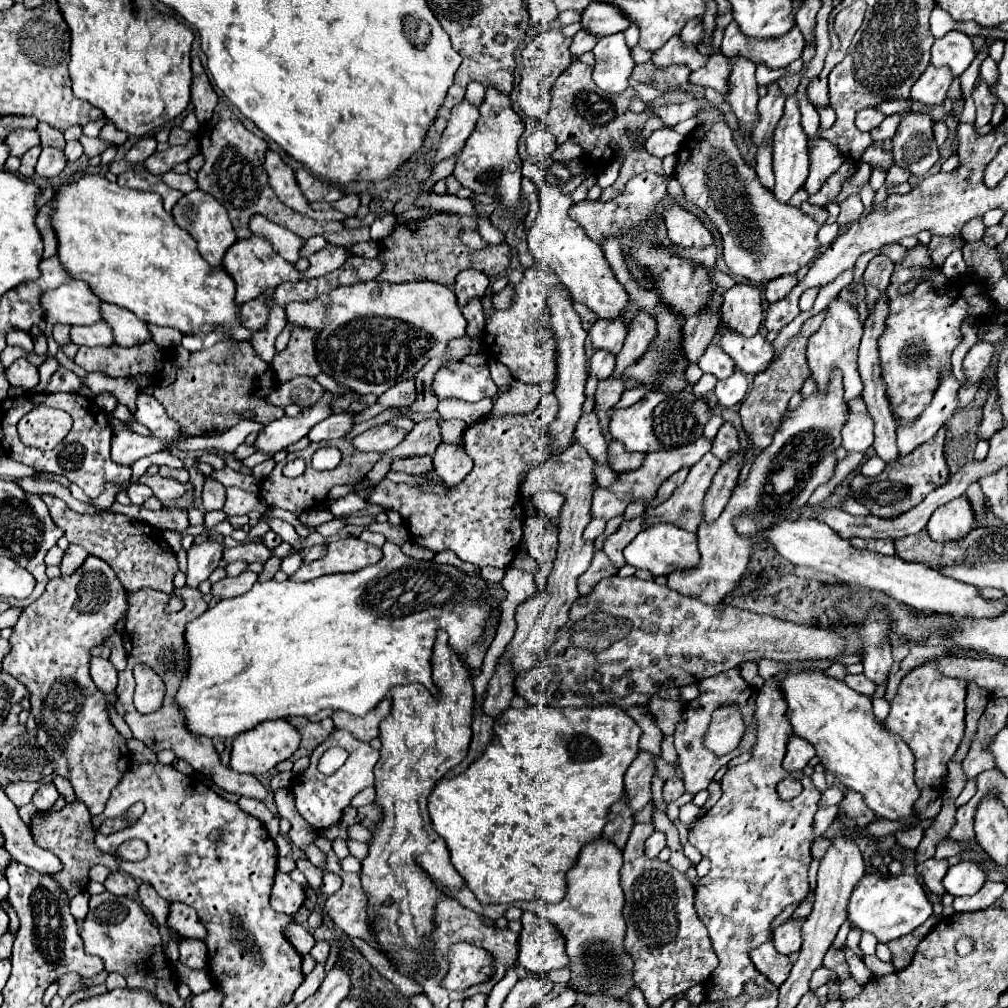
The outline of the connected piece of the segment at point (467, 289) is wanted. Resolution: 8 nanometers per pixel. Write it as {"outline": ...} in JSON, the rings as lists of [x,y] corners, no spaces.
{"outline":[[[464,270],[456,276],[454,294],[460,306],[466,306],[472,298],[482,298],[488,288],[488,276],[476,270]]]}

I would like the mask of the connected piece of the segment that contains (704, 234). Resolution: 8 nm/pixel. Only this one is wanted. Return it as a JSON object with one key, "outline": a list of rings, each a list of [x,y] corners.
{"outline":[[[672,204],[664,212],[664,220],[668,228],[668,238],[678,248],[704,248],[714,242],[706,226],[678,204]]]}

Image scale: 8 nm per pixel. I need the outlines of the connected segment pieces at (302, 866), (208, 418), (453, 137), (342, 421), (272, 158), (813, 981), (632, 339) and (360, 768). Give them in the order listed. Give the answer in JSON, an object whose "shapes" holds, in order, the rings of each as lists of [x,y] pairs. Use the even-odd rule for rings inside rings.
{"shapes":[[[[298,858],[296,868],[306,876],[308,884],[312,888],[320,888],[320,884],[322,884],[322,870],[320,868],[316,868],[308,858]]],[[[224,340],[210,350],[200,350],[178,370],[176,382],[170,386],[158,386],[154,398],[166,408],[166,412],[180,424],[188,436],[214,436],[240,422],[238,412],[256,412],[256,422],[268,424],[284,416],[284,408],[272,406],[264,400],[268,392],[276,388],[272,366],[260,360],[248,342]]],[[[462,100],[462,104],[458,104],[452,110],[452,116],[440,136],[440,144],[436,148],[434,154],[434,164],[442,162],[444,158],[454,156],[466,142],[466,138],[472,134],[472,130],[476,128],[476,120],[478,120],[478,108],[468,104],[466,100]]],[[[348,412],[334,414],[322,422],[318,422],[310,432],[308,438],[312,442],[322,442],[322,440],[334,440],[334,438],[344,438],[354,426],[354,418]]],[[[268,152],[266,154],[266,162],[264,168],[268,172],[270,178],[270,186],[274,188],[274,192],[278,194],[278,198],[290,206],[292,210],[300,212],[300,214],[308,214],[314,220],[344,220],[346,216],[332,210],[332,212],[320,212],[320,210],[312,210],[308,200],[304,198],[304,194],[300,194],[300,186],[296,186],[296,178],[294,178],[294,170],[290,166],[286,166],[286,162],[276,154],[276,152]]],[[[818,968],[818,970],[814,970],[814,974],[812,974],[812,978],[810,978],[810,990],[816,990],[818,986],[822,986],[822,984],[828,984],[828,982],[834,982],[838,976],[836,974],[828,974],[828,970],[826,968]]],[[[638,310],[628,326],[628,336],[626,336],[626,342],[620,350],[620,354],[618,354],[614,372],[622,374],[622,370],[626,366],[636,362],[648,350],[654,336],[656,336],[656,320],[648,312]]],[[[334,728],[334,732],[312,752],[308,770],[294,780],[292,790],[294,790],[294,796],[296,796],[296,810],[300,812],[300,816],[302,816],[312,828],[316,828],[316,830],[322,830],[322,828],[328,828],[328,826],[336,824],[336,822],[342,818],[344,808],[350,806],[350,800],[352,800],[358,792],[362,792],[364,788],[374,786],[374,766],[376,766],[378,758],[380,758],[378,750],[374,750],[368,742],[360,742],[358,738],[352,738],[352,734],[348,734],[346,730]],[[330,746],[346,748],[346,750],[348,750],[348,760],[346,760],[344,766],[340,766],[334,774],[326,776],[326,774],[318,772],[316,766],[318,766],[320,756],[322,756]]]]}

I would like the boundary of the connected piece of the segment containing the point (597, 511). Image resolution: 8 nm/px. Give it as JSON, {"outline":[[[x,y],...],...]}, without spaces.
{"outline":[[[698,438],[696,442],[692,442],[688,446],[682,446],[682,448],[676,448],[676,450],[650,452],[650,454],[646,454],[646,458],[644,458],[644,462],[642,462],[640,468],[616,474],[616,480],[608,488],[602,488],[602,486],[596,484],[594,486],[594,498],[592,498],[592,518],[610,520],[614,516],[622,516],[624,510],[626,510],[626,506],[630,502],[636,502],[636,500],[642,500],[642,502],[650,504],[656,498],[656,492],[658,492],[658,488],[660,488],[660,484],[664,480],[668,480],[682,466],[694,466],[710,450],[710,446],[712,444],[706,438]]]}

